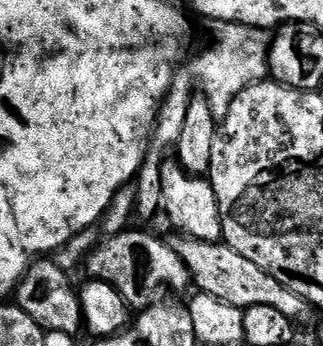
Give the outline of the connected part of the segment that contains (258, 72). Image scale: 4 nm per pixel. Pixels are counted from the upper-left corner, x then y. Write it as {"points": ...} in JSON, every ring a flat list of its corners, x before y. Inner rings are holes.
{"points":[[221,20,211,21,207,27,212,45,201,54,200,60,192,60,189,64,188,61,181,63,174,81,174,88,177,93,180,91,184,98,191,97,199,89,210,102,210,110,219,122,224,120,230,110,230,102,234,102,234,98,242,94,242,90,246,90,251,84,269,79,270,36,262,28,251,28,245,24],[196,84,200,88,196,88]]}

